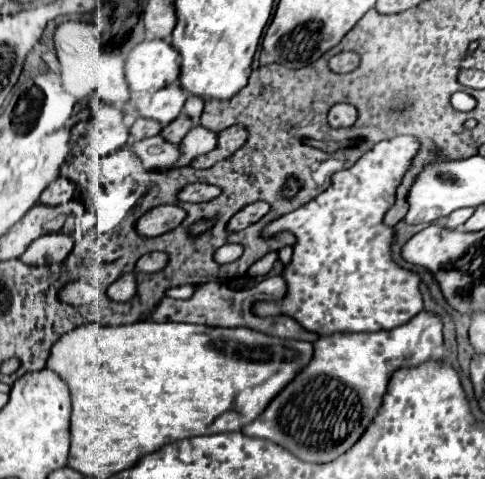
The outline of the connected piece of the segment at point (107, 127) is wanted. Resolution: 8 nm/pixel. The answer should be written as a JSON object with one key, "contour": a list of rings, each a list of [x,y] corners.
{"contour":[[[100,101],[94,109],[94,117],[90,119],[86,137],[88,153],[96,157],[106,157],[128,143],[130,125],[124,121],[122,109]]]}

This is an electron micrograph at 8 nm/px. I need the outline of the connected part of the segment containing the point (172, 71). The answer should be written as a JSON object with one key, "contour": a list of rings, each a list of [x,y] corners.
{"contour":[[[146,39],[126,57],[126,81],[132,91],[158,91],[178,81],[180,55],[168,39]]]}

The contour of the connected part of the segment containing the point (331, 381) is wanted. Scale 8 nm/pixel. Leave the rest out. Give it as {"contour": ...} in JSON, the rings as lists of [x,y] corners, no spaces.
{"contour":[[[420,311],[408,323],[388,329],[388,331],[374,331],[374,333],[334,333],[328,337],[320,337],[314,343],[314,357],[276,399],[264,409],[260,419],[254,419],[244,427],[244,435],[270,439],[286,449],[290,449],[296,457],[308,463],[330,463],[342,453],[346,453],[364,433],[368,423],[374,419],[382,395],[388,387],[388,379],[392,371],[398,367],[414,367],[432,357],[432,351],[442,345],[442,319],[430,311]]]}

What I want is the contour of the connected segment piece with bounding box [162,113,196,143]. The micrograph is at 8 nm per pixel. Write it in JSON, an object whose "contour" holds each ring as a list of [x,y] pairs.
{"contour":[[[182,113],[178,119],[174,119],[174,121],[162,131],[162,135],[166,135],[168,141],[178,143],[178,141],[184,139],[184,135],[186,135],[192,127],[196,127],[196,123],[194,123],[190,117],[186,117],[186,115]]]}

